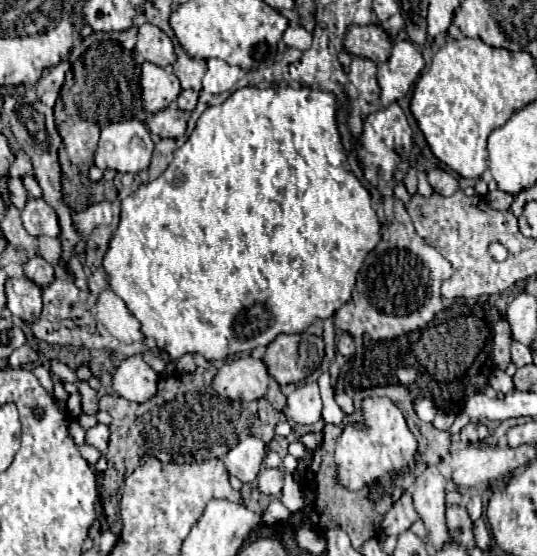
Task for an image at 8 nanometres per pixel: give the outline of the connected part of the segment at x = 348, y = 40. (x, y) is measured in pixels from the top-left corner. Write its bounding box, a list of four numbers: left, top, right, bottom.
[344,24,392,64]

